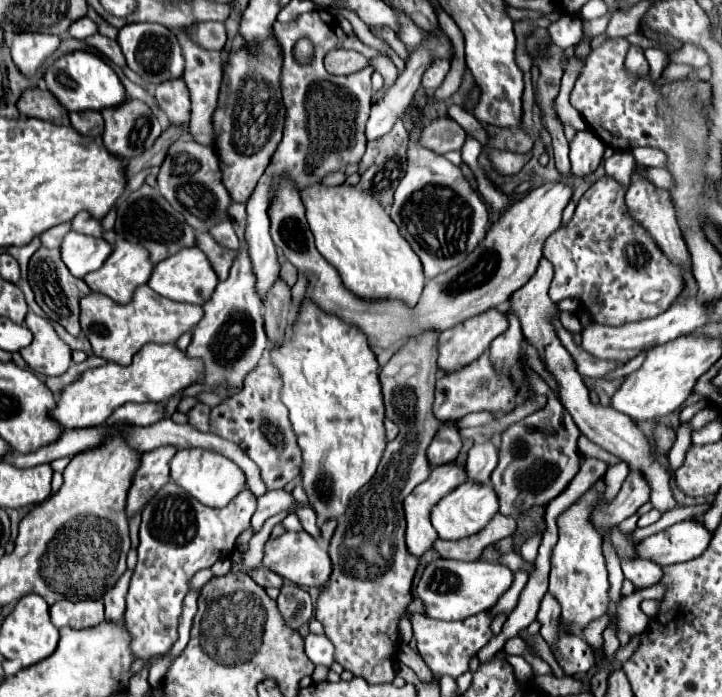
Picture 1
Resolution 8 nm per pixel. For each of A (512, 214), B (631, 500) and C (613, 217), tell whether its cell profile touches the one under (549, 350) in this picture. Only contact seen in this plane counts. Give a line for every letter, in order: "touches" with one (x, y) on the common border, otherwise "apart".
A: touches (526, 282)
B: touches (646, 479)
C: touches (551, 281)

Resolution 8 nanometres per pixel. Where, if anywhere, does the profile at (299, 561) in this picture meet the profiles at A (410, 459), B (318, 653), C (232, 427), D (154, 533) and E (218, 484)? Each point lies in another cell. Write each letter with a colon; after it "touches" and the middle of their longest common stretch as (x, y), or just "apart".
A: touches (331, 566)
B: apart
C: apart
D: apart
E: apart

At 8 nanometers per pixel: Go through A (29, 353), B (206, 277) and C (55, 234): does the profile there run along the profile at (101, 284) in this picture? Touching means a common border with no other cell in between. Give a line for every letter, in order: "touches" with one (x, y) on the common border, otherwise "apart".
A: apart
B: touches (150, 274)
C: apart

